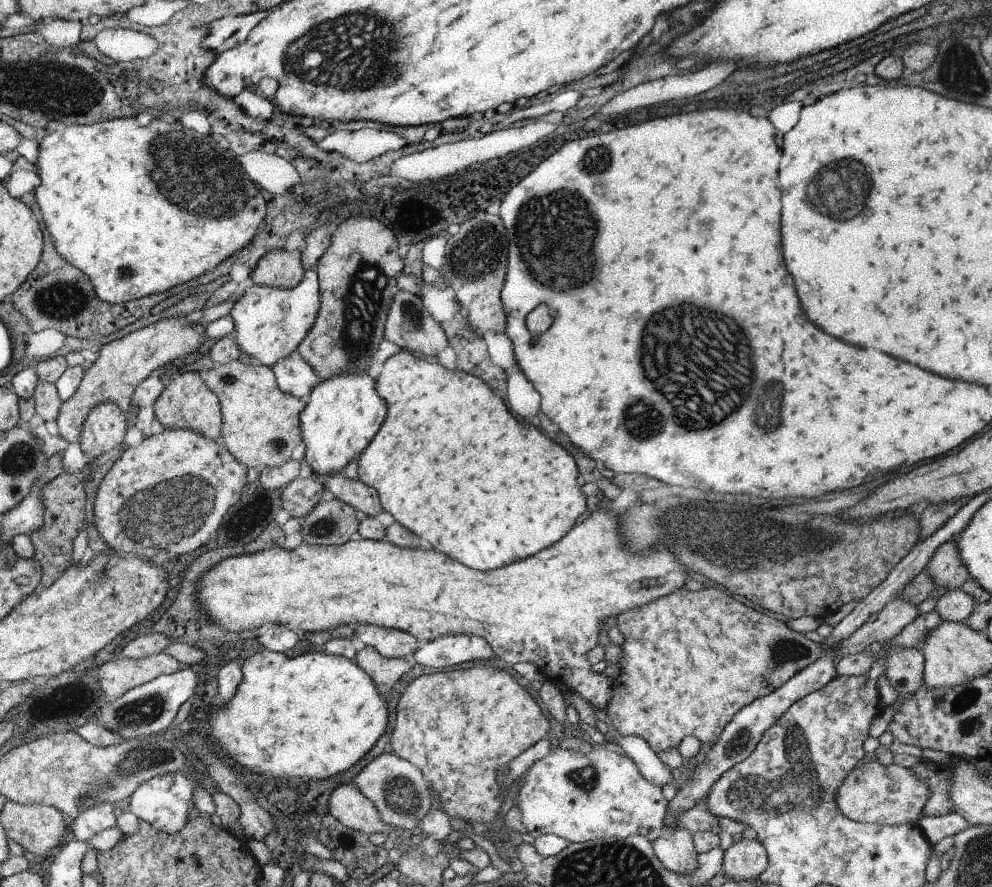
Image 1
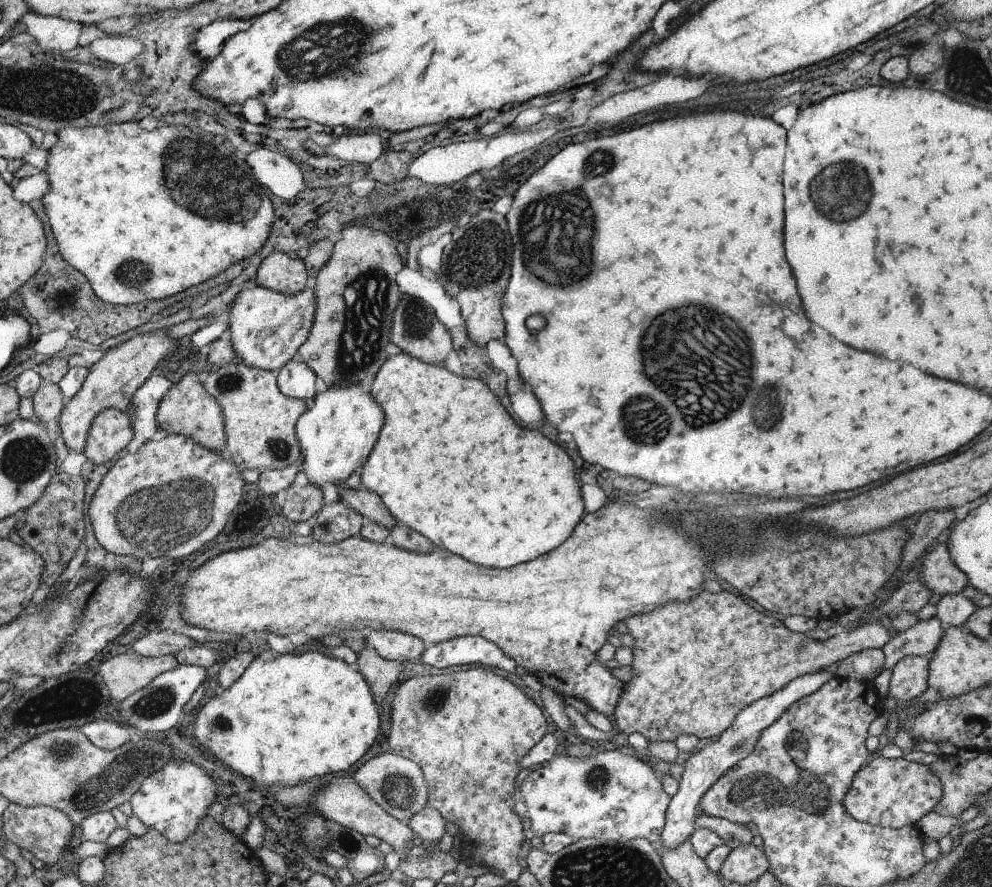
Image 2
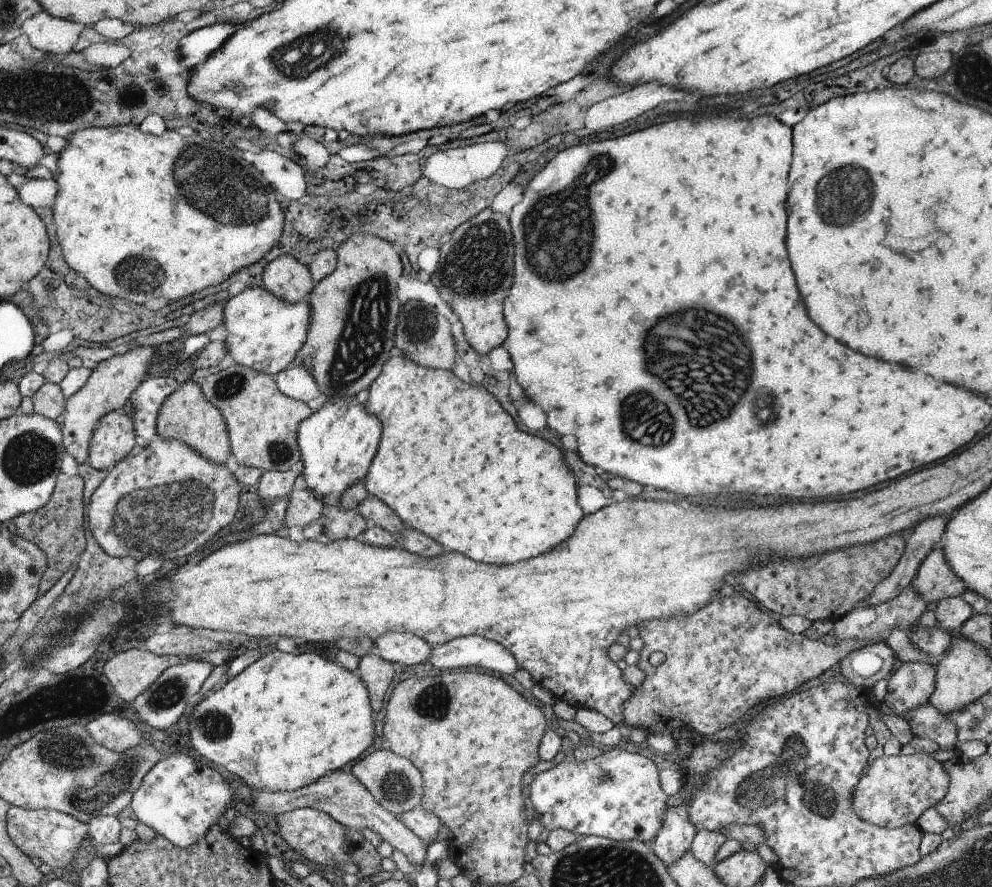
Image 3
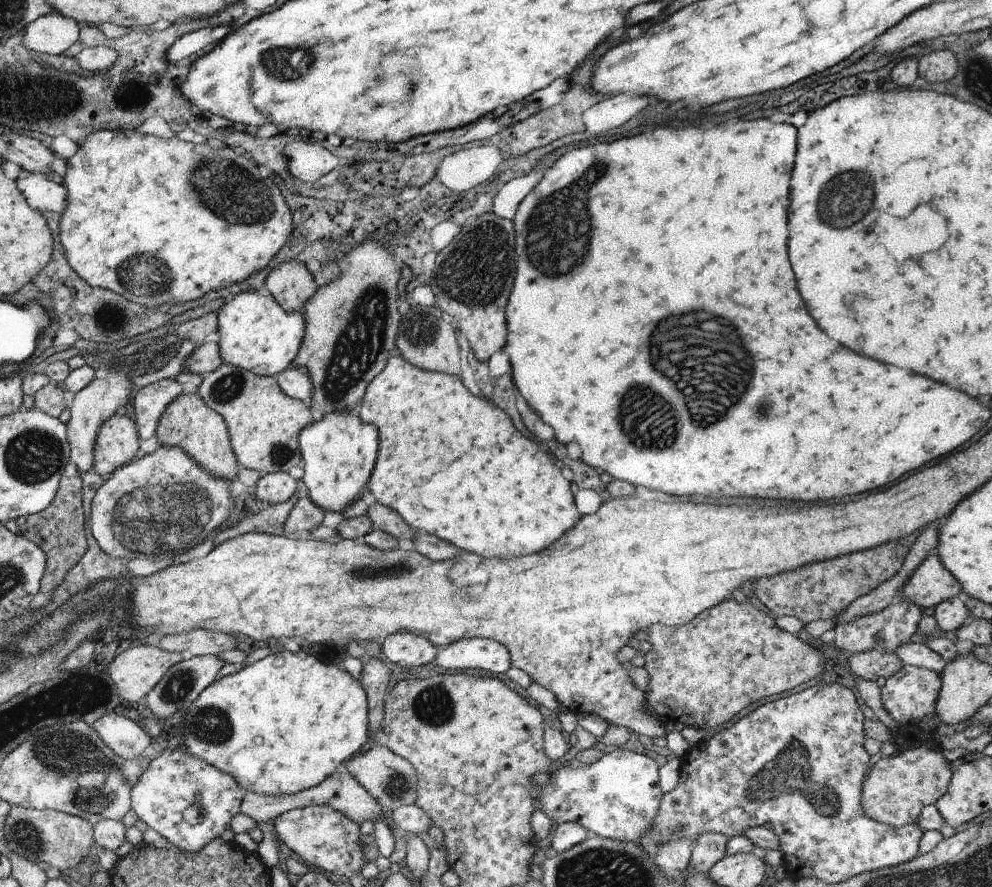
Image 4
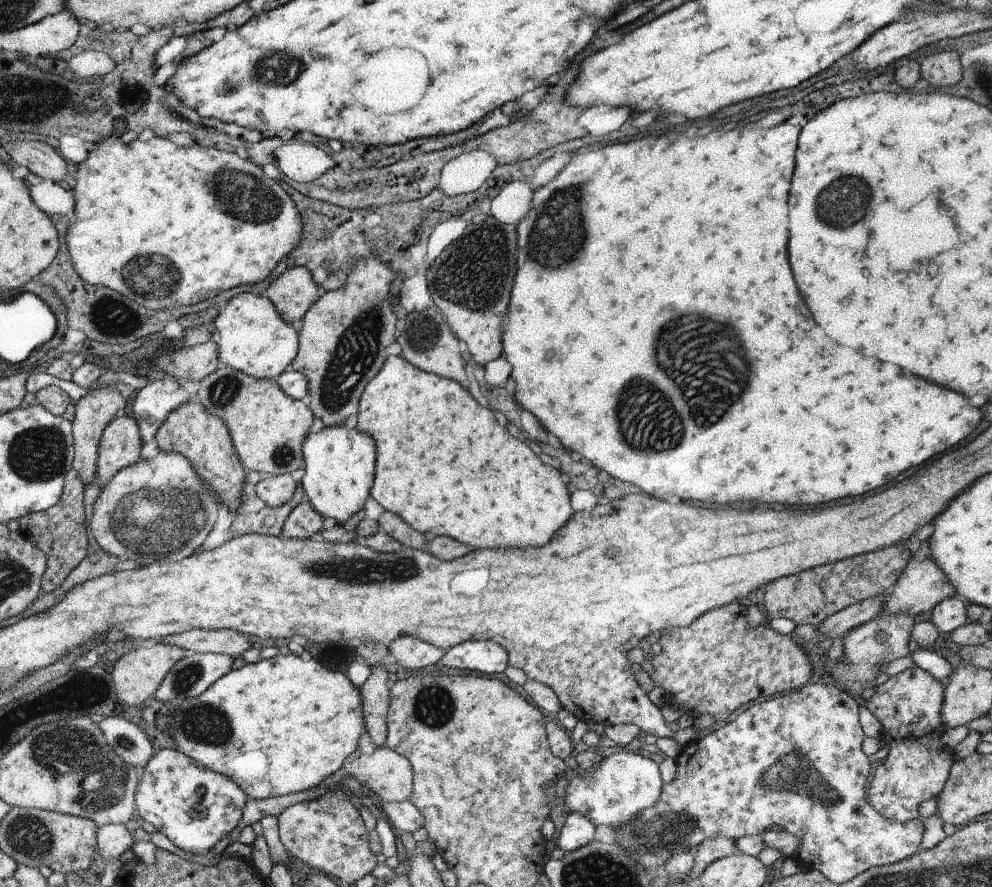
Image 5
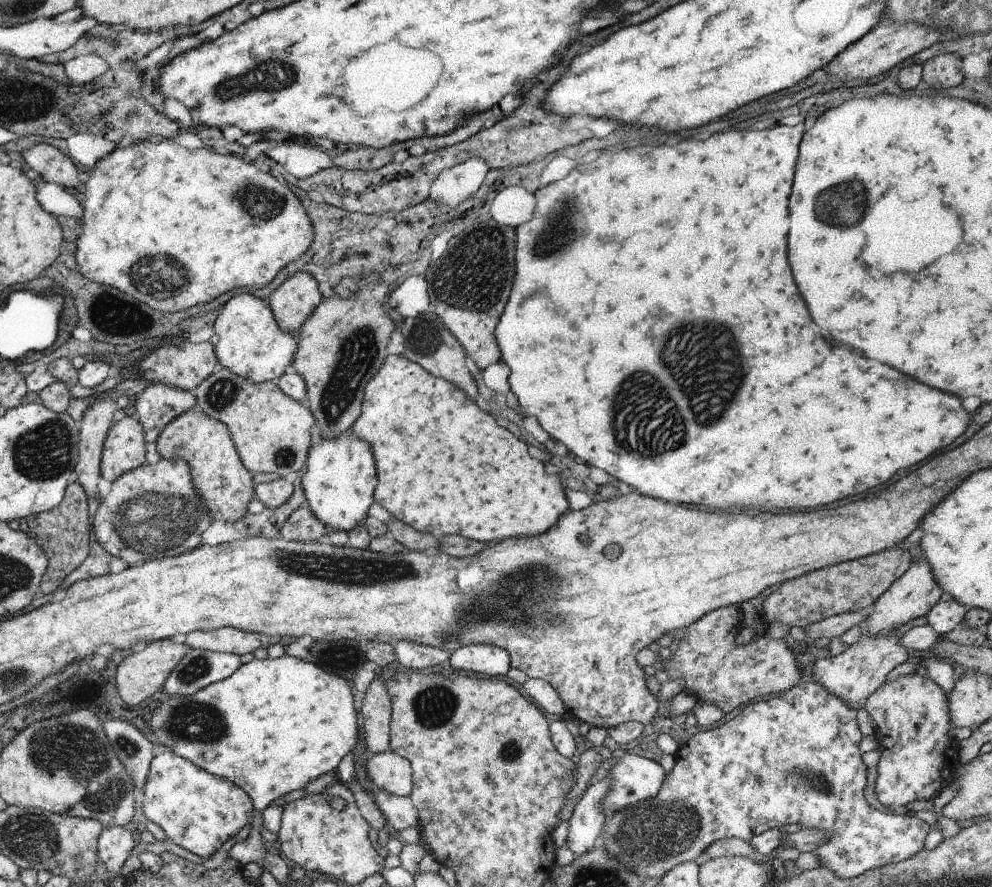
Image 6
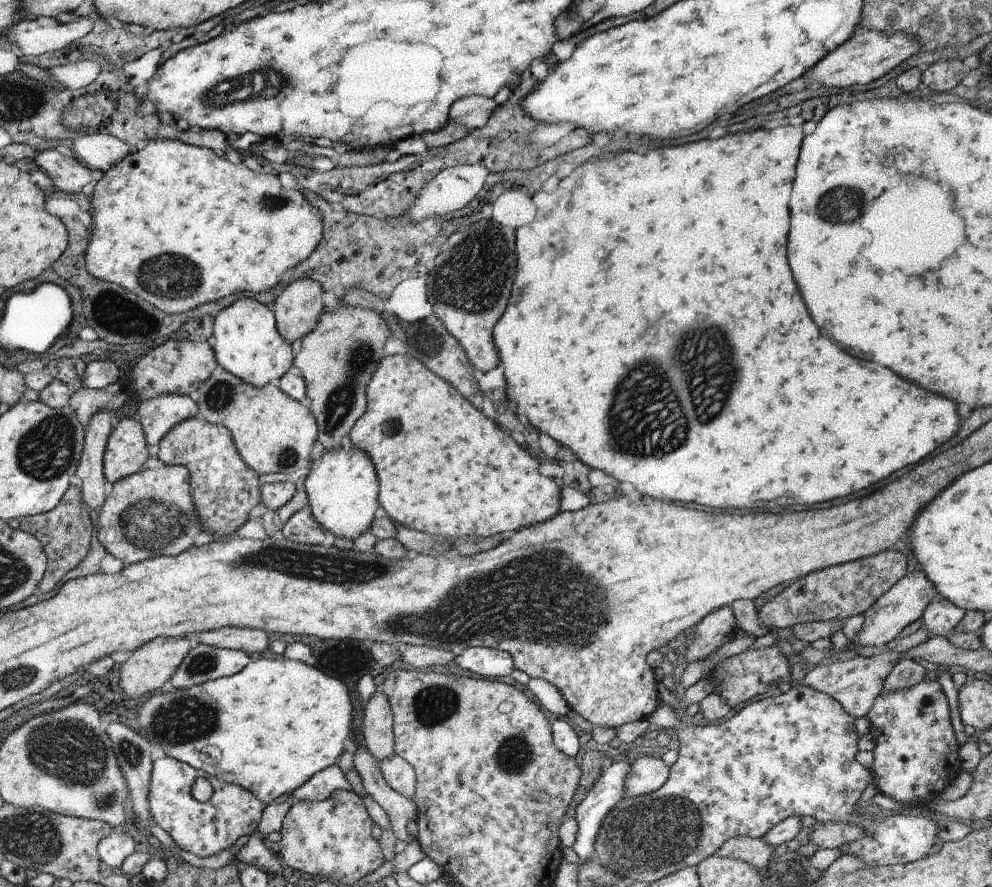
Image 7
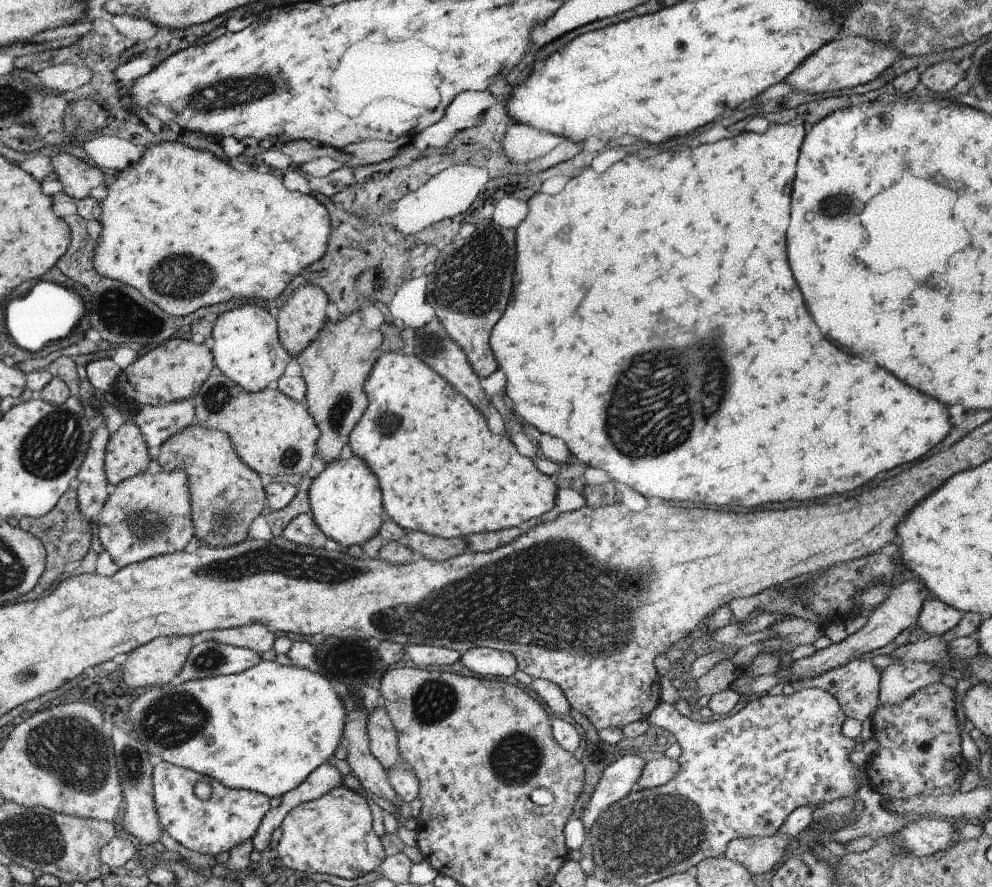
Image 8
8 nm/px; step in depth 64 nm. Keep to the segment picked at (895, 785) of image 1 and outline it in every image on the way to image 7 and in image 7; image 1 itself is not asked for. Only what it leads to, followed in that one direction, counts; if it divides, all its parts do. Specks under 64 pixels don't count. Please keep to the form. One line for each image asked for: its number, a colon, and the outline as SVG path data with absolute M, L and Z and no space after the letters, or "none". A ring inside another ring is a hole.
2: M871 756L863 768L853 776L849 790L845 792L843 806L845 812L863 824L883 826L883 828L903 828L915 826L925 814L929 814L941 798L941 782L927 766L919 766L907 760L885 760L881 756Z
3: M915 754L915 756L883 756L875 758L867 770L863 770L863 776L859 778L851 808L853 814L857 814L863 822L869 822L879 828L903 828L913 826L921 814L929 808L935 808L949 788L949 776L945 770L941 770L941 764L931 760L927 754Z
4: M903 666L899 672L887 678L885 688L881 690L881 704L885 712L889 712L889 716L901 726L891 740L895 740L899 748L907 748L907 752L895 754L891 758L879 758L879 762L871 766L871 774L867 774L865 784L861 786L861 810L867 818L883 826L901 828L907 824L915 824L921 810L935 804L949 790L949 762L945 762L937 752L937 742L927 740L927 736L923 736L923 732L919 730L919 720L927 714L935 714L939 688L941 680L937 672L917 666Z
5: M913 666L877 686L873 698L867 702L867 710L883 726L881 742L889 746L887 758L875 766L871 782L867 782L867 804L889 822L903 824L919 818L917 808L927 800L937 800L951 778L955 760L947 754L949 748L939 742L943 734L939 718L943 690L943 684L935 676Z
6: M917 670L891 682L885 680L885 684L867 698L865 710L877 726L875 732L881 740L879 750L883 752L873 784L877 802L893 816L909 816L911 812L905 806L913 800L937 796L949 786L961 764L957 742L951 742L945 734L947 728L951 728L947 694L939 684L929 680L923 670Z
7: M931 676L923 678L919 684L895 692L881 692L867 718L871 726L879 732L879 746L873 746L873 766L871 774L881 796L899 802L923 802L933 800L941 790L953 780L961 770L959 742L951 724L949 702L937 680Z

